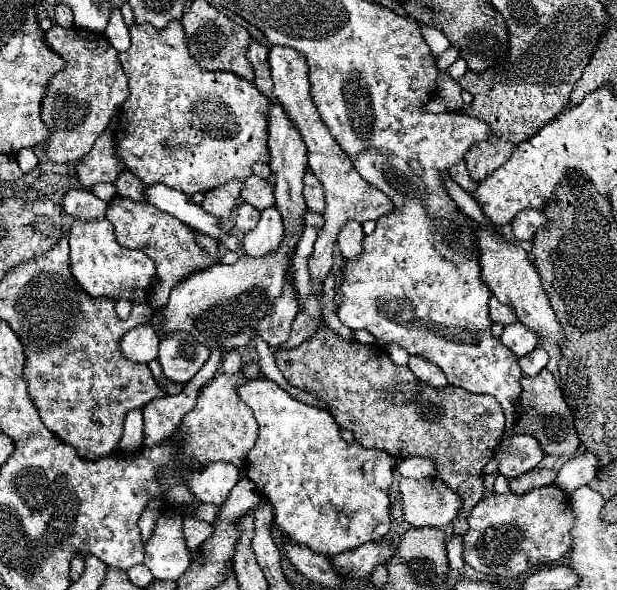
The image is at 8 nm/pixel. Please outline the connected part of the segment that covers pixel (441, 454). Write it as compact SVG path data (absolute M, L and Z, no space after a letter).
M319 329L313 337L309 337L295 349L275 351L275 363L293 387L307 391L327 403L329 413L335 417L335 423L341 429L349 429L355 435L355 441L363 447L387 451L397 459L411 455L433 457L437 463L436 477L463 497L465 507L453 523L453 533L459 537L467 533L467 515L471 513L475 503L483 499L483 467L493 457L495 447L505 431L503 409L491 395L473 395L453 385L435 389L419 381L409 367L397 367L383 347L339 339L331 329Z

